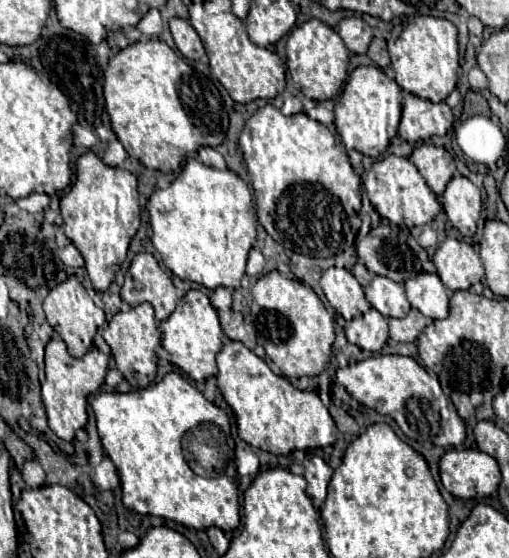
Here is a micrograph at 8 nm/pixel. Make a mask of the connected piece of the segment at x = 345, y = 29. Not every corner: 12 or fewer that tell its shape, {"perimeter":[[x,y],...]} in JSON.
{"perimeter":[[360,17],[338,23],[348,51],[364,55],[372,27]]}

